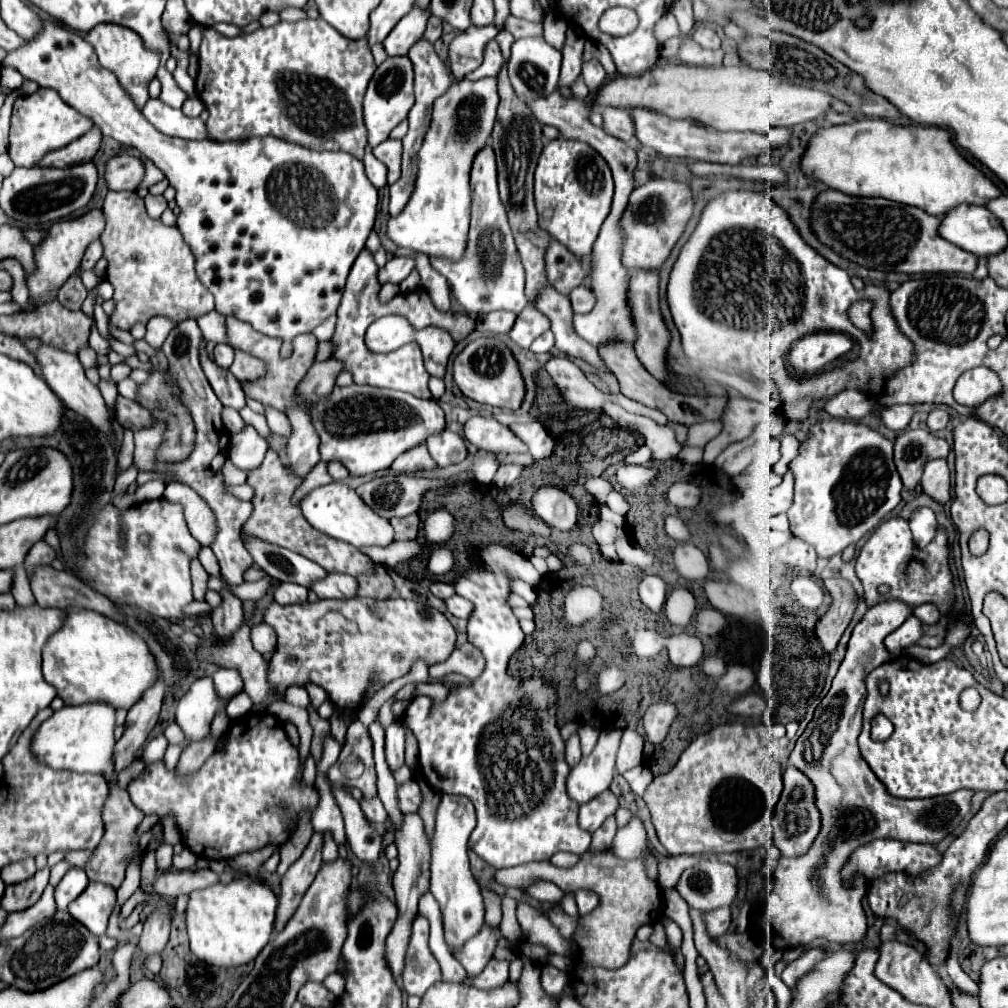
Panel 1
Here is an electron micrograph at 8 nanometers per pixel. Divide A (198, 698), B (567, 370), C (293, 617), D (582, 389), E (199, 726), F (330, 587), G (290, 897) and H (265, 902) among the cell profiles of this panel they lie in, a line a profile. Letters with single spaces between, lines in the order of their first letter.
A E
B D
C
F
G
H

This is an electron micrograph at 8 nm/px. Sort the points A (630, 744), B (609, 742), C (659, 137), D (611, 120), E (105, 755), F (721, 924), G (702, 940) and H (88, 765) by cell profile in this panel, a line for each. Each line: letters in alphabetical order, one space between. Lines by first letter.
A
B
C
D
E H
F
G

